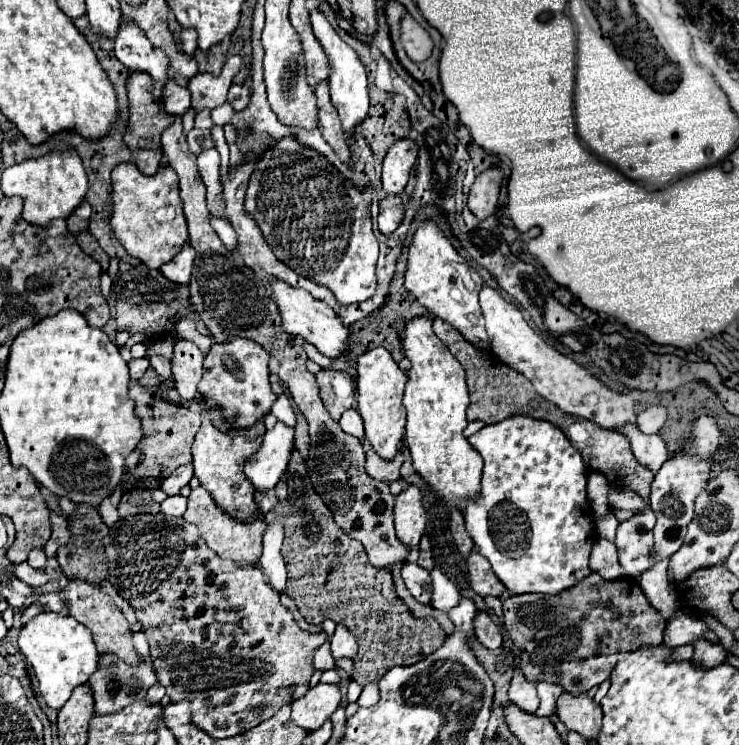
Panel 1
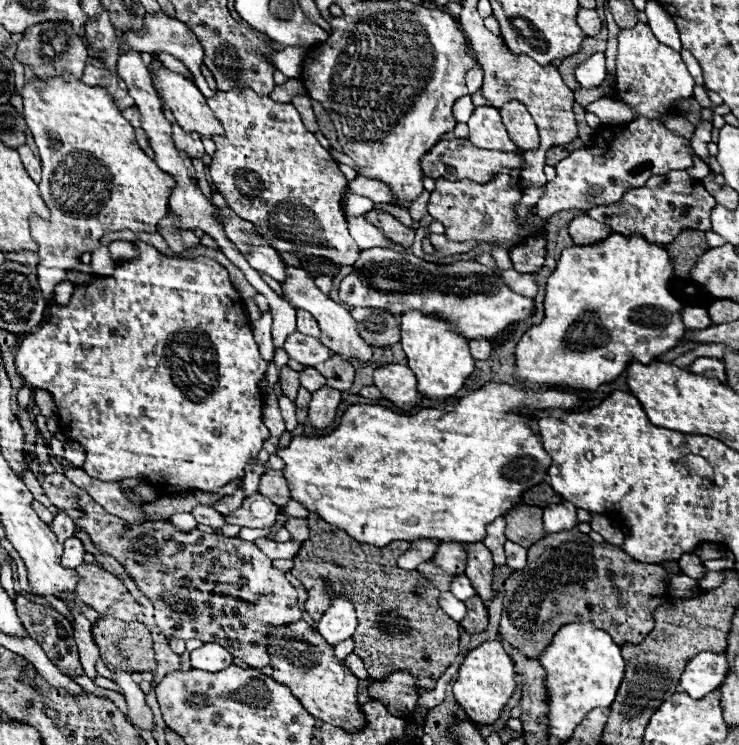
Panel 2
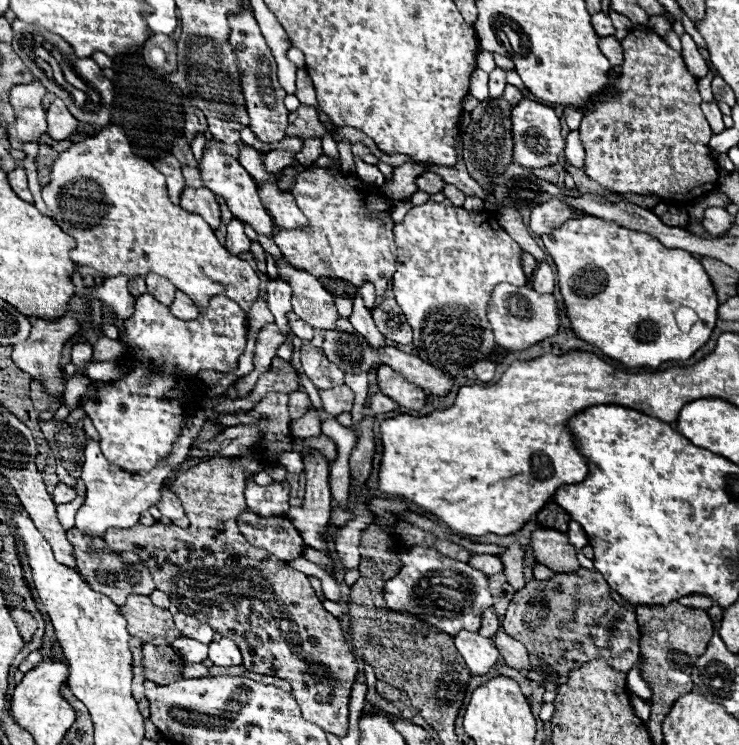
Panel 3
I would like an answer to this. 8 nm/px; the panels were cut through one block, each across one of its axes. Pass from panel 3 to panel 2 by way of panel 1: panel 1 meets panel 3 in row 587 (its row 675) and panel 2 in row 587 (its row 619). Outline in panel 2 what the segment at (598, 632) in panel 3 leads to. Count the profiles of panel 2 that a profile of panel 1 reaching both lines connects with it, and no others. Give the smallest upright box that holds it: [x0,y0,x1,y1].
[500,528,664,658]

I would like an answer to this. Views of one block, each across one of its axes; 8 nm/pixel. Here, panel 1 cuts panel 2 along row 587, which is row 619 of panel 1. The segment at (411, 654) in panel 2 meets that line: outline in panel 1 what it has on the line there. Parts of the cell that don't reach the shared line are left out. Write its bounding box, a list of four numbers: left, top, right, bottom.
[264,450,446,686]

